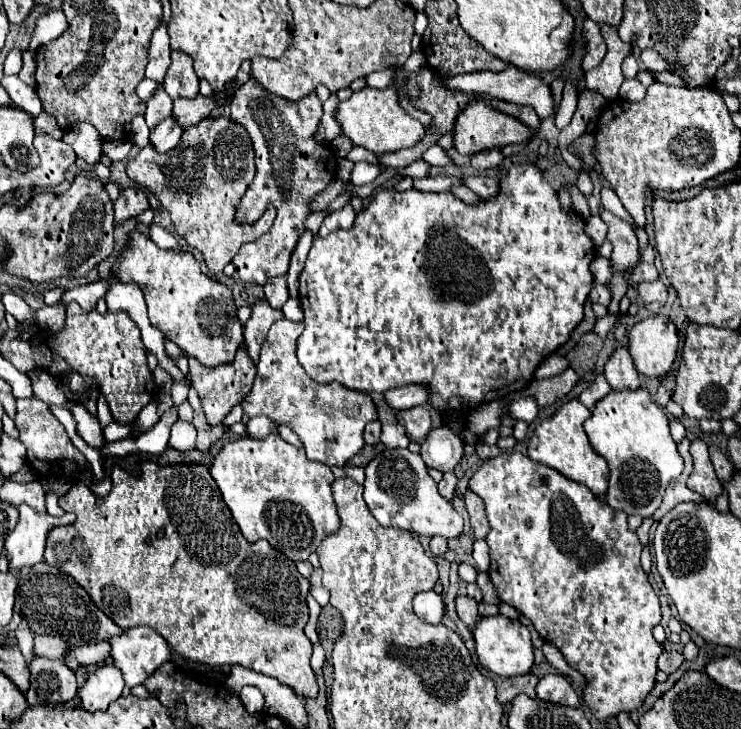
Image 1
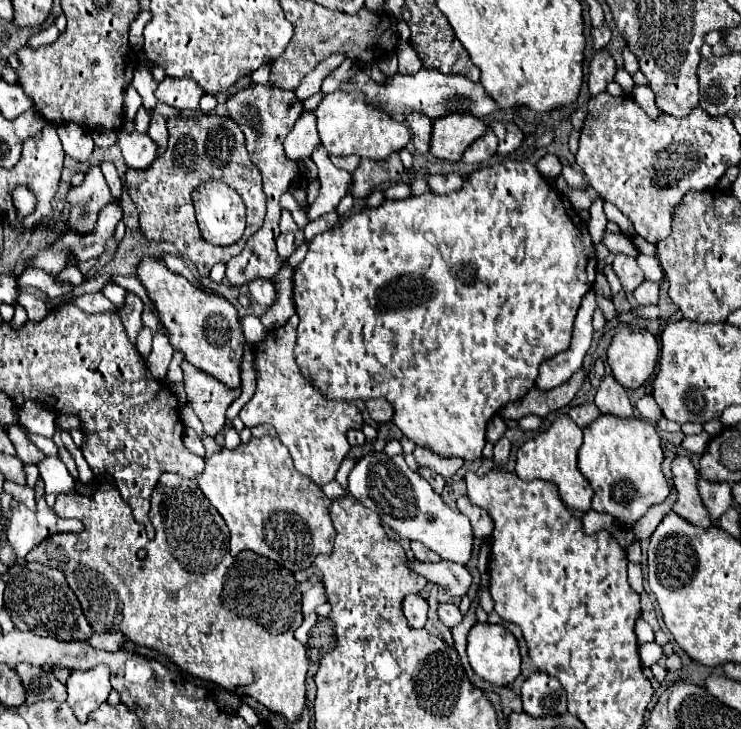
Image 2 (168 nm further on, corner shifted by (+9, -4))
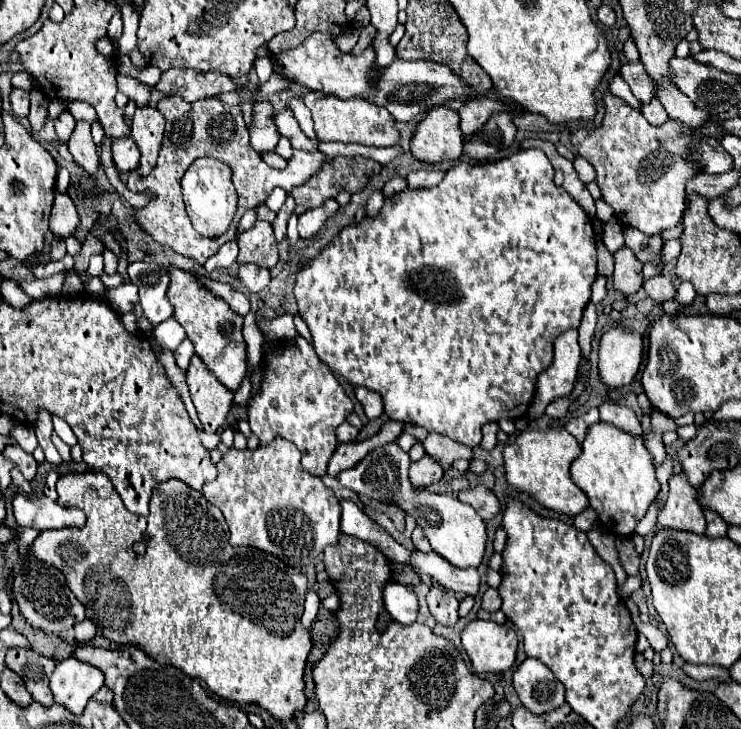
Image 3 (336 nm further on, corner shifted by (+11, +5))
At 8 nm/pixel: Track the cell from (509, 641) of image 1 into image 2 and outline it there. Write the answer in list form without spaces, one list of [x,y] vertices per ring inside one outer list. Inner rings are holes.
[[[474,623],[468,633],[468,659],[478,677],[492,685],[508,685],[520,675],[520,649],[510,629],[492,623]]]

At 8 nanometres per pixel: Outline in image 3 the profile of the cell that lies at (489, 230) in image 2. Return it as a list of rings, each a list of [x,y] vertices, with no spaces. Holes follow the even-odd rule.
[[[540,148],[520,150],[492,164],[456,164],[446,172],[438,186],[404,190],[392,200],[386,200],[374,220],[364,218],[360,224],[346,226],[318,258],[310,260],[298,272],[294,286],[300,316],[310,328],[314,350],[320,360],[326,362],[332,372],[344,376],[352,386],[364,386],[380,394],[388,418],[444,434],[470,448],[480,444],[480,428],[486,422],[526,418],[534,400],[536,380],[552,364],[554,340],[562,332],[580,326],[582,312],[592,296],[590,288],[596,280],[596,238],[592,220],[562,186],[554,184],[552,178],[552,164]]]

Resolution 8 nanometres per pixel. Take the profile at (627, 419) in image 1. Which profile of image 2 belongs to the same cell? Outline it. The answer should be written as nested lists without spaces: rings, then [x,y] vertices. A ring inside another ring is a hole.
[[[606,413],[596,417],[596,421],[584,429],[584,443],[578,451],[578,469],[584,477],[588,477],[594,489],[592,509],[600,513],[610,513],[624,525],[634,525],[654,503],[662,503],[670,493],[662,473],[662,459],[664,453],[660,445],[660,435],[652,423],[644,421],[642,417],[612,417]]]

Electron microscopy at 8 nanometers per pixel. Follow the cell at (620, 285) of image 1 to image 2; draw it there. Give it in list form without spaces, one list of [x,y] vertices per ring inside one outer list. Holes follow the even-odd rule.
[[[616,253],[614,261],[612,261],[612,269],[614,269],[616,277],[620,279],[626,293],[632,293],[644,281],[644,273],[640,271],[636,259],[628,257],[624,253]]]

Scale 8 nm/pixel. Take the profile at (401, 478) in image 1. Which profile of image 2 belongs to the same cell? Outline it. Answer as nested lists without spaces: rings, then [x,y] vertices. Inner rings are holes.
[[[374,453],[362,457],[350,473],[348,491],[368,509],[376,511],[392,531],[410,541],[420,541],[446,561],[466,565],[472,553],[472,527],[468,517],[460,511],[452,511],[432,487],[414,473],[402,455],[388,457],[386,453]]]

